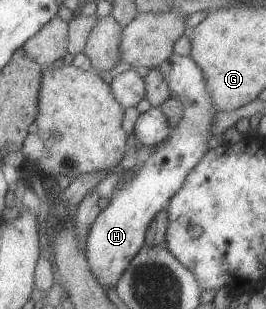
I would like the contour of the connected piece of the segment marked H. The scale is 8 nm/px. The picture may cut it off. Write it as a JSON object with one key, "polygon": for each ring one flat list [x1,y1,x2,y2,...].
{"polygon":[[172,52,162,63,158,65,159,72,165,79,172,95,178,98,183,105,183,114,177,125,170,129,170,133,162,145,150,155,142,157,144,163,140,169,134,171,131,179,109,198,108,205,100,210,100,213,94,218,90,229,85,237,85,258,91,276,97,281,97,284,105,291,115,289,116,282,120,279,122,272,128,267,130,260,135,253,145,244,145,231,149,221,159,212,165,209,169,204,171,197,181,187,184,178,189,169,192,169,202,154,208,149,206,142,209,139,208,129,212,117,216,113,211,104,211,97,206,91,205,81,200,68,190,59,190,56,181,56]]}

